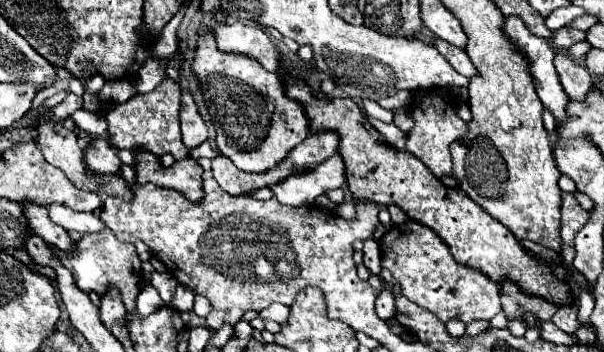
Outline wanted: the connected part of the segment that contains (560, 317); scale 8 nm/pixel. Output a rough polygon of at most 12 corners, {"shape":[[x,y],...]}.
{"shape":[[576,306],[558,308],[552,322],[564,330],[576,330]]}

